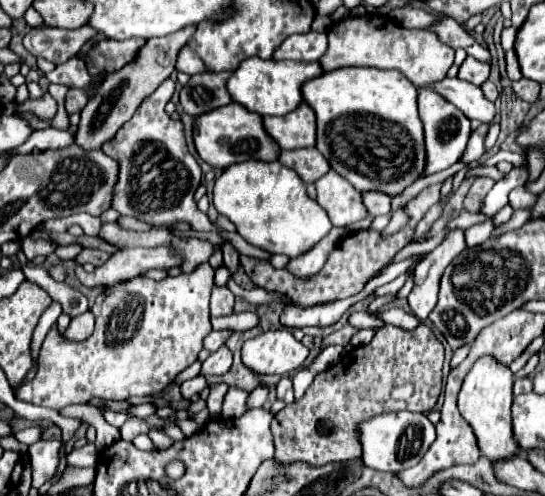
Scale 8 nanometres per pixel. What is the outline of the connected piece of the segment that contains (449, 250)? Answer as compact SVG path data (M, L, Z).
M454 229L448 231L444 241L416 265L414 287L408 295L408 303L418 319L426 319L428 313L434 309L438 301L438 281L444 269L452 263L452 259L464 249L464 231Z

